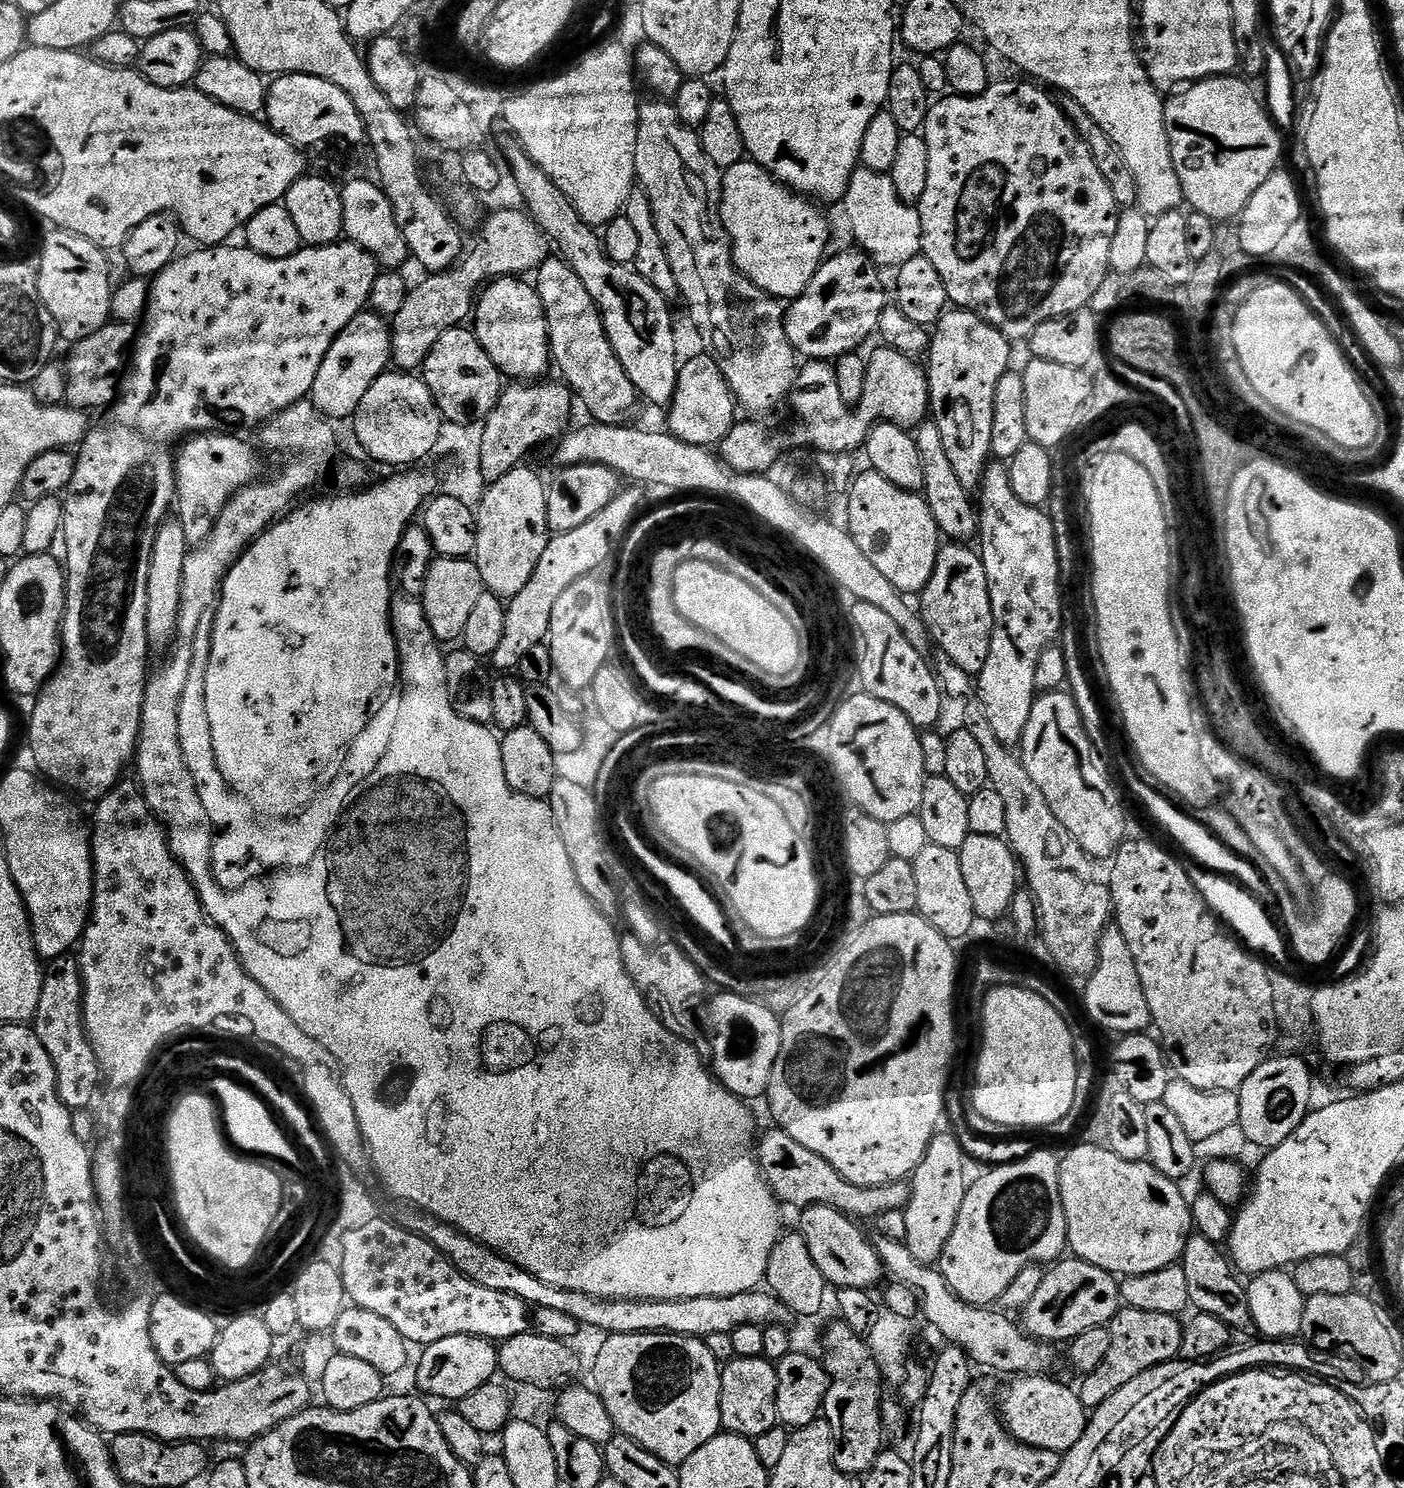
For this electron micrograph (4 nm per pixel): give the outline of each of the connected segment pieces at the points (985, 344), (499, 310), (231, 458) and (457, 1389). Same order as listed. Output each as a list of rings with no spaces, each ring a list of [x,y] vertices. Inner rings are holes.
[[[948,310],[933,327],[929,349],[926,353],[926,375],[928,377],[929,409],[933,421],[941,431],[942,445],[948,462],[958,482],[969,494],[977,493],[991,459],[993,442],[993,406],[998,382],[1010,370],[1008,359],[1012,356],[1013,345],[997,329],[985,323],[971,311]]]
[[[502,276],[493,279],[479,293],[474,318],[480,321],[480,336],[488,344],[486,355],[500,360],[501,373],[513,376],[516,382],[536,382],[550,372],[547,322],[539,296],[527,279]]]
[[[200,434],[195,437],[196,452],[179,453],[174,467],[178,477],[175,495],[180,512],[178,519],[184,525],[187,543],[200,545],[212,532],[212,524],[231,497],[246,483],[246,468],[252,458],[249,450],[236,436]]]
[[[477,1336],[442,1338],[425,1347],[416,1368],[417,1391],[425,1397],[459,1402],[478,1388],[491,1383],[499,1371],[499,1349],[490,1340]]]

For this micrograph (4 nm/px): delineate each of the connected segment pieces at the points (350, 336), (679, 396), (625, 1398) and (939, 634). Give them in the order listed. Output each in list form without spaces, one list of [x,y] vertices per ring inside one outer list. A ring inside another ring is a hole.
[[[372,312],[367,313],[363,320],[352,321],[343,328],[324,355],[315,375],[310,402],[321,416],[332,422],[351,419],[362,398],[373,391],[374,382],[383,374],[386,366],[391,365],[392,335],[389,323]]]
[[[700,354],[679,365],[676,393],[668,409],[667,431],[683,444],[716,446],[724,440],[738,420],[737,401],[711,355]]]
[[[651,1332],[650,1334],[622,1334],[621,1336],[608,1336],[605,1344],[596,1352],[596,1365],[592,1368],[592,1376],[596,1379],[594,1383],[595,1392],[600,1395],[606,1410],[612,1419],[612,1427],[621,1436],[628,1437],[638,1446],[642,1446],[650,1454],[654,1454],[660,1460],[673,1466],[679,1466],[694,1454],[706,1442],[710,1442],[714,1437],[721,1435],[722,1425],[720,1422],[720,1395],[722,1394],[722,1364],[721,1361],[710,1354],[707,1343],[703,1339],[694,1336],[671,1336],[661,1332]]]
[[[952,542],[948,546],[952,552],[946,552],[941,547],[944,556],[938,554],[937,560],[940,568],[934,566],[934,574],[930,582],[924,587],[923,592],[919,593],[918,611],[923,617],[925,626],[929,630],[931,643],[937,649],[945,651],[957,666],[969,674],[978,674],[986,664],[987,656],[990,654],[992,640],[992,614],[989,597],[989,587],[986,582],[986,571],[981,560],[981,553],[967,547],[965,552],[960,552],[963,543]]]

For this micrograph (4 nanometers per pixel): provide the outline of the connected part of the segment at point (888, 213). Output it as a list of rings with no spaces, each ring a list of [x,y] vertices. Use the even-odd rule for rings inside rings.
[[[861,166],[852,172],[847,190],[831,205],[831,208],[829,219],[833,223],[845,221],[858,242],[856,244],[875,265],[883,262],[882,253],[888,251],[890,244],[896,240],[898,222],[908,219],[912,210],[909,203],[900,201],[889,173],[880,174]]]

